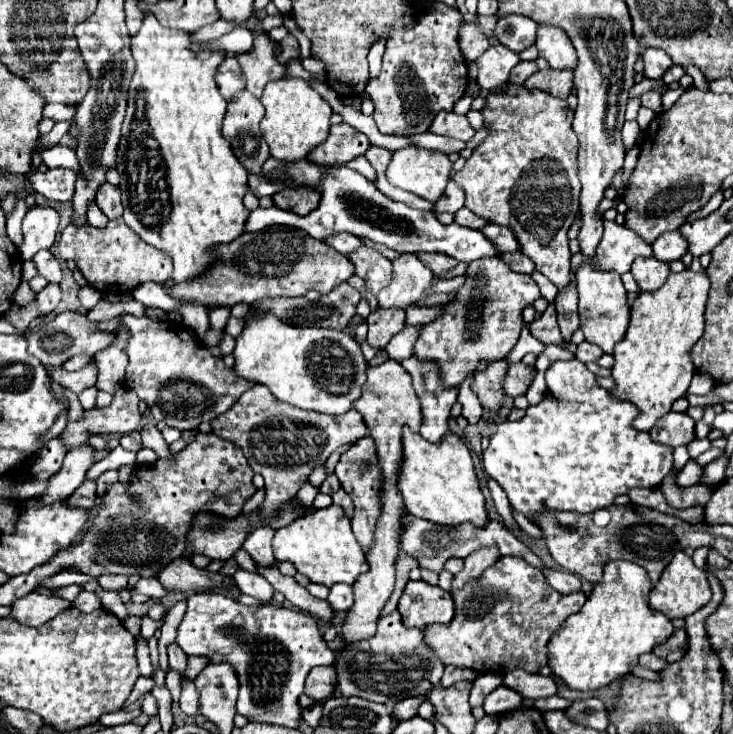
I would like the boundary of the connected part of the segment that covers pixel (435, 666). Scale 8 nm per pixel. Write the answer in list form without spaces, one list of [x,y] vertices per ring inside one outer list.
[[[393,611],[387,617],[379,617],[377,621],[377,633],[369,639],[355,641],[341,649],[341,653],[335,659],[335,671],[337,671],[337,693],[341,697],[363,697],[367,701],[383,703],[383,705],[395,705],[403,697],[413,697],[429,691],[433,685],[439,683],[443,675],[443,663],[425,647],[423,643],[423,633],[421,629],[409,629],[401,623],[401,615]]]

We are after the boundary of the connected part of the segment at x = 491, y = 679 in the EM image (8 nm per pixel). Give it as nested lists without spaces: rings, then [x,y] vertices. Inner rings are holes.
[[[485,673],[485,675],[479,675],[475,679],[475,685],[473,685],[473,691],[471,691],[471,697],[469,697],[469,703],[471,707],[481,707],[485,695],[489,691],[493,691],[495,687],[501,685],[501,675],[499,673]]]

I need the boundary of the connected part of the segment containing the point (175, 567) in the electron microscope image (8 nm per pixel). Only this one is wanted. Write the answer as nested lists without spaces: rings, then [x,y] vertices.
[[[177,557],[161,573],[157,581],[165,591],[205,591],[209,587],[227,587],[229,583],[219,573],[209,573],[207,569],[197,569],[189,559]]]

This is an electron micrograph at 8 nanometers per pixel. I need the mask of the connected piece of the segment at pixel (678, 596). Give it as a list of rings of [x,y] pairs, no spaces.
[[[685,551],[675,553],[673,561],[663,569],[661,579],[655,583],[655,587],[649,593],[649,605],[669,619],[677,619],[677,617],[685,619],[687,615],[707,605],[709,599],[711,599],[711,589],[707,583],[707,573],[703,569],[697,569]]]

